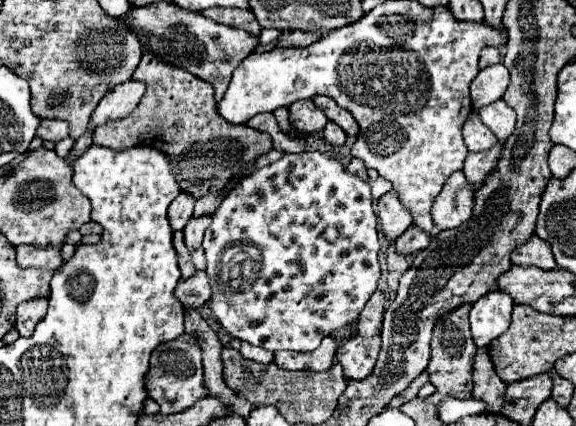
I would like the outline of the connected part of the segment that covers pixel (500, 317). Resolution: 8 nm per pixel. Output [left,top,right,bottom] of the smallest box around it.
[470,291,512,349]

